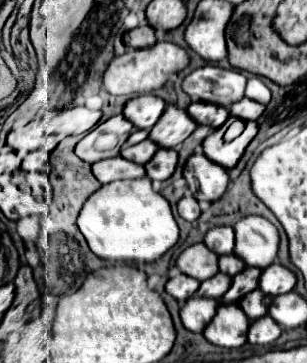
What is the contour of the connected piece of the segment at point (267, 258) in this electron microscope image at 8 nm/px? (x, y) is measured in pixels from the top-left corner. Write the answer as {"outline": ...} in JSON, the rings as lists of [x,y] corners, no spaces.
{"outline":[[[250,215],[236,223],[234,255],[244,261],[246,267],[266,269],[274,263],[278,251],[278,231],[264,217]]]}

